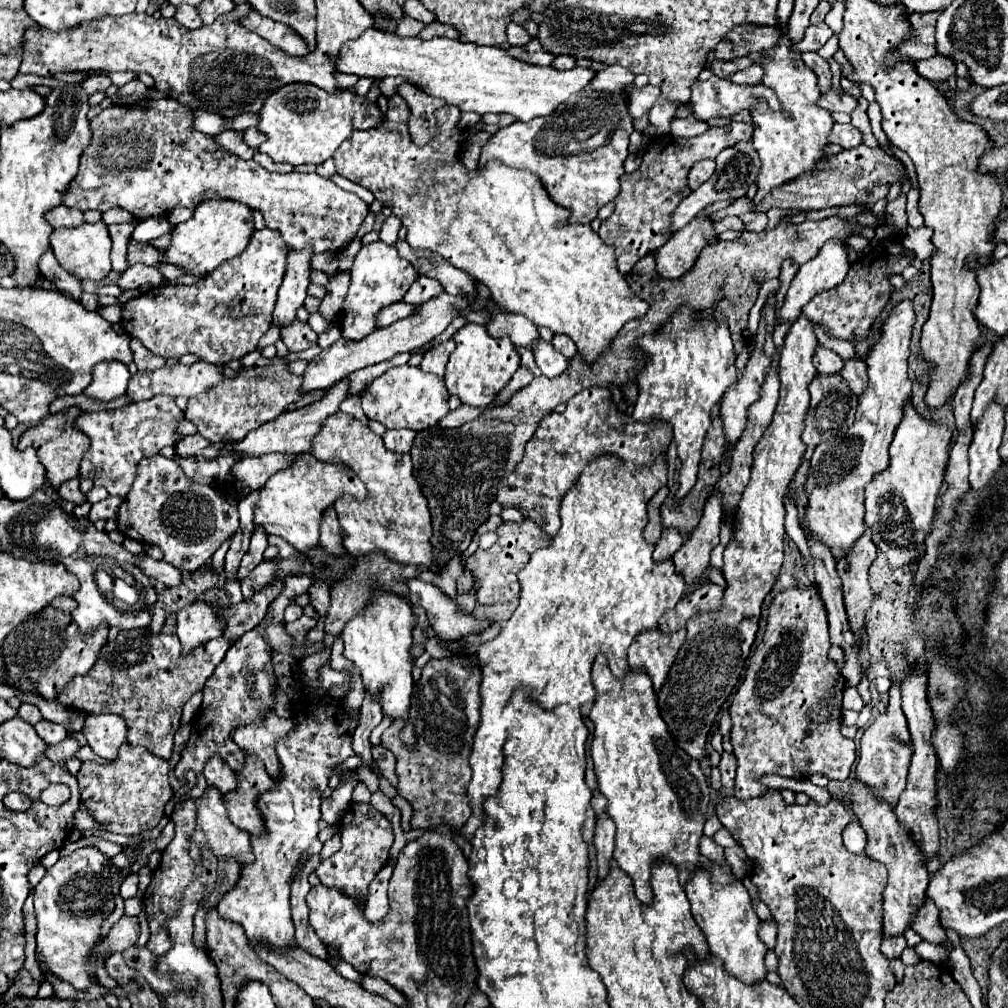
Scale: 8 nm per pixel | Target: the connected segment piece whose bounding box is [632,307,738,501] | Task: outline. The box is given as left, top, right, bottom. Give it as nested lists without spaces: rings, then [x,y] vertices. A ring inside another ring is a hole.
[[[682,307],[658,333],[644,335],[638,343],[648,355],[648,363],[640,377],[636,377],[640,395],[632,417],[644,423],[664,421],[674,429],[674,441],[682,461],[682,471],[678,475],[680,487],[676,491],[676,501],[680,501],[696,483],[704,433],[712,423],[712,407],[722,399],[728,387],[738,383],[732,339],[726,325],[710,321],[708,315],[702,317],[702,323],[696,323],[694,311]]]

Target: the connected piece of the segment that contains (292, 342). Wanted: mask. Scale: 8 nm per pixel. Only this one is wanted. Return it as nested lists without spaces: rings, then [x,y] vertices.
[[[298,319],[292,325],[282,329],[280,339],[284,341],[284,345],[290,351],[306,351],[306,349],[310,349],[312,345],[318,343],[318,335],[310,329],[310,325],[308,323],[300,323]]]

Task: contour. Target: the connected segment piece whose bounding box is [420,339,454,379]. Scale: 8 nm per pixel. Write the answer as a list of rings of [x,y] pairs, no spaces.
[[[452,339],[432,347],[428,353],[424,353],[420,369],[426,371],[426,373],[432,373],[436,377],[440,375],[440,379],[444,379],[444,369],[446,369],[446,363],[448,363],[448,357],[450,357],[452,351],[454,351],[454,341]]]

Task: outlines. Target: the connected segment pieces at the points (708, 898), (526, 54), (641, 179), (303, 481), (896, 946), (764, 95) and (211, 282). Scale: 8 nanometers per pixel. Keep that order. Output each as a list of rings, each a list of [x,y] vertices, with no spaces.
[[[704,863],[706,869],[700,869],[686,883],[686,895],[692,905],[692,915],[706,935],[710,953],[724,961],[728,973],[750,985],[762,983],[768,975],[764,965],[764,955],[768,947],[758,937],[762,921],[752,909],[748,891],[740,879],[734,877],[728,863]]]
[[[532,39],[528,45],[524,47],[510,47],[508,53],[520,61],[532,63],[532,65],[552,65],[552,61],[556,59],[556,55],[544,51],[544,47],[540,45],[540,41]]]
[[[730,121],[724,127],[710,127],[704,135],[682,139],[674,135],[666,137],[652,137],[646,145],[646,151],[642,155],[642,165],[634,173],[624,173],[622,181],[622,191],[614,199],[614,213],[602,221],[598,235],[606,245],[612,245],[616,249],[616,259],[618,259],[618,269],[620,273],[628,273],[638,259],[642,259],[646,253],[660,249],[670,237],[670,225],[672,225],[672,213],[676,205],[684,197],[688,197],[688,169],[700,159],[714,159],[722,149],[736,145],[738,141],[750,139],[752,137],[752,123],[736,123]]]
[[[304,453],[292,467],[278,471],[262,489],[260,503],[254,511],[254,523],[262,525],[268,535],[278,535],[286,539],[296,551],[310,551],[320,545],[320,521],[328,507],[332,507],[340,497],[352,495],[358,501],[366,499],[368,489],[352,473],[350,467],[340,463],[324,463],[310,453]]]
[[[900,935],[896,939],[884,939],[882,941],[882,953],[892,961],[898,959],[902,951],[907,947],[905,937]]]
[[[712,75],[706,81],[692,83],[692,97],[690,97],[688,103],[682,103],[682,105],[690,107],[692,109],[692,117],[696,117],[698,121],[708,121],[712,117],[726,117],[726,119],[730,119],[732,115],[736,115],[736,113],[740,113],[744,109],[752,111],[752,107],[756,105],[756,99],[766,99],[766,103],[770,105],[772,111],[788,113],[788,111],[782,109],[776,93],[772,93],[772,89],[768,89],[766,85],[762,85],[762,83],[758,83],[758,85],[738,85],[738,83],[732,83],[726,77],[716,77],[716,75]]]
[[[264,227],[262,231],[254,231],[244,253],[224,261],[220,269],[214,269],[212,273],[208,273],[200,283],[152,287],[140,297],[124,303],[122,327],[128,335],[138,337],[148,351],[164,359],[178,359],[186,353],[192,353],[200,357],[202,361],[208,361],[214,365],[226,365],[232,359],[242,359],[246,353],[258,347],[260,337],[272,325],[272,311],[278,297],[280,281],[284,279],[284,269],[286,269],[286,255],[288,255],[288,247],[284,239],[280,237],[280,233],[268,227]]]

